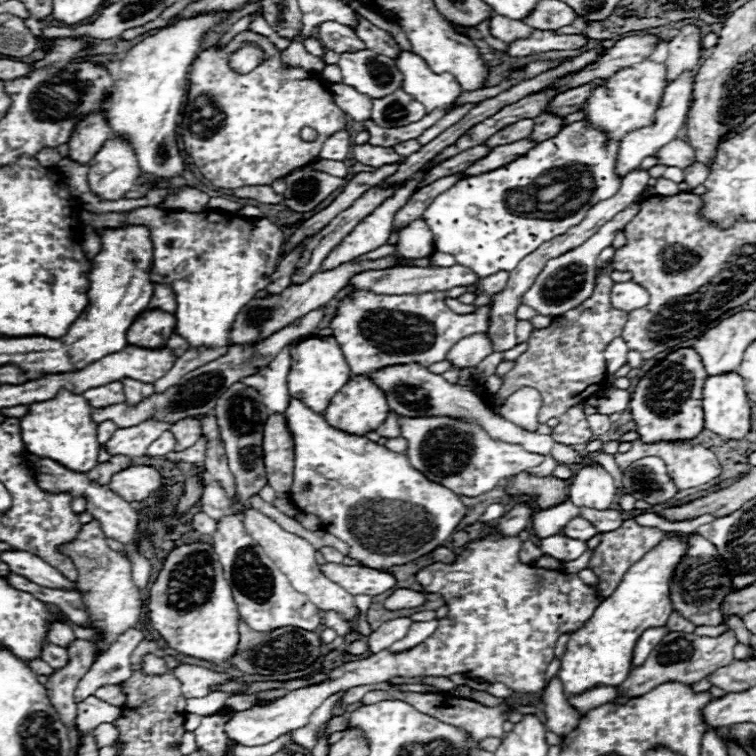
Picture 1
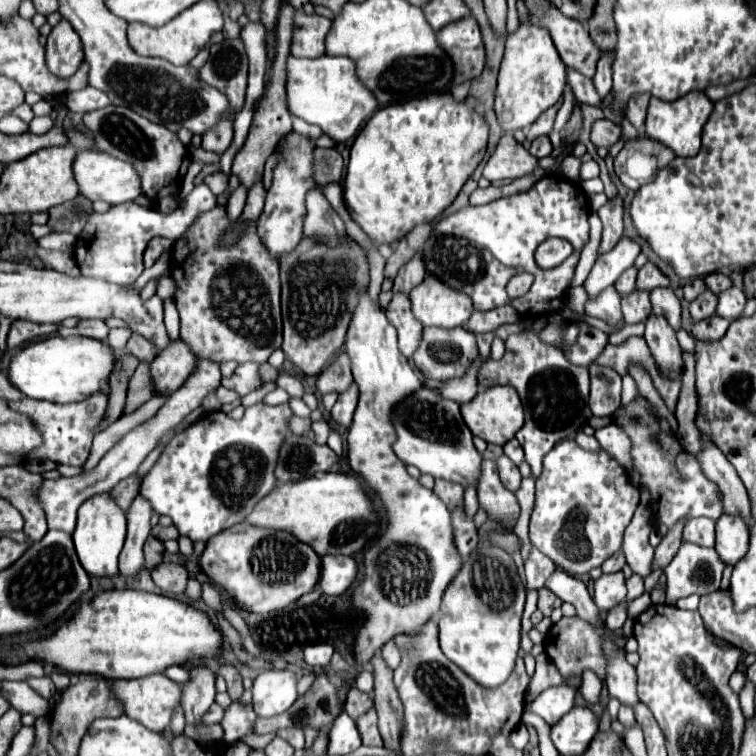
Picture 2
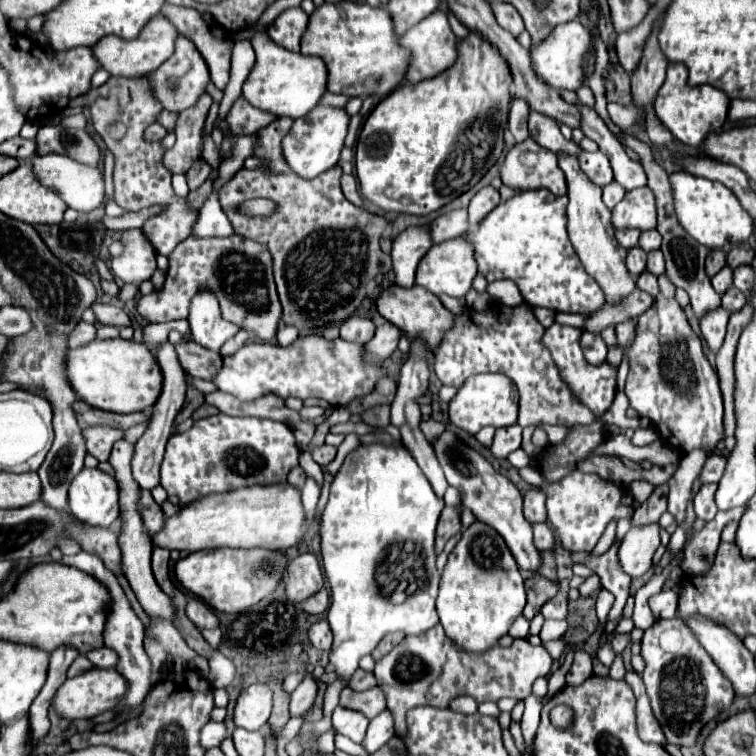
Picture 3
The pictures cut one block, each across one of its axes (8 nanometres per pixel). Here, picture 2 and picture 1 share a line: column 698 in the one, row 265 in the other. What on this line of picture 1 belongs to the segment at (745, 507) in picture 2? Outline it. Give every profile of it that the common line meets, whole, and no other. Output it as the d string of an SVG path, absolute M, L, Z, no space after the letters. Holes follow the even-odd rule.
M454 264L448 268L400 266L400 268L386 268L380 272L378 270L362 272L350 280L350 286L354 290L372 290L374 294L420 294L420 292L446 292L454 286L470 286L476 280L478 280L478 274L460 264Z

